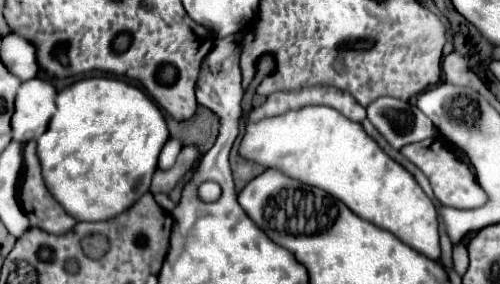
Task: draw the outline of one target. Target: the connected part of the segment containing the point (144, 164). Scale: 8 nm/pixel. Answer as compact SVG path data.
M90 77L72 83L56 95L56 113L48 123L48 131L40 135L36 153L46 187L68 215L76 221L106 221L132 207L150 189L152 173L168 135L160 109L138 87L110 77Z

